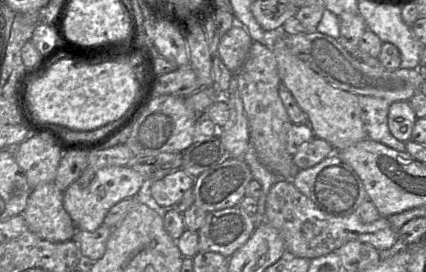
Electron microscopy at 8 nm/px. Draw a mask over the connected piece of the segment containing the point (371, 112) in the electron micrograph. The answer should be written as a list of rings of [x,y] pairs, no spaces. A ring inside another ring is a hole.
[[[358,96],[358,102],[368,138],[399,152],[406,152],[405,143],[397,140],[389,130],[388,111],[390,104],[388,101],[373,96]]]

